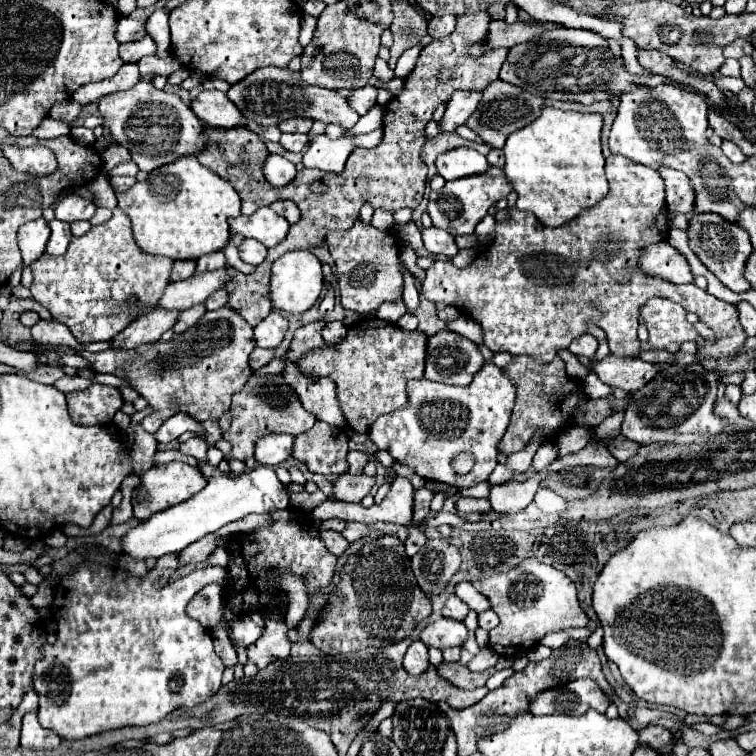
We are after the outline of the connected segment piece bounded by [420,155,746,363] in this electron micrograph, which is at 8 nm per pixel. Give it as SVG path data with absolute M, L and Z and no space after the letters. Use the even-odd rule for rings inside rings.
M610 155L610 157L606 159L606 177L608 177L608 183L610 183L608 195L606 195L602 201L598 201L594 207L582 209L582 213L580 213L578 217L570 219L568 223L564 223L564 225L560 225L560 227L546 227L546 225L542 225L542 223L540 223L532 213L528 213L528 211L518 211L516 207L514 207L514 209L508 209L510 219L508 219L506 223L496 223L496 239L494 239L490 245L482 247L480 253L478 253L478 257L476 257L468 267L460 269L460 267L452 265L450 261L434 261L432 267L426 271L426 279L424 279L422 287L420 287L422 295L424 295L428 301L444 301L446 305L456 307L462 315L466 315L466 317L470 317L472 321L480 323L480 325L482 325L482 331L484 331L484 343L486 343L486 347L488 347L490 351L494 351L494 353L504 351L504 353L512 353L512 355L532 355L532 357L536 357L536 359L542 361L542 363L552 361L552 359L556 357L556 351L558 351L558 349L566 349L566 347L574 341L574 337L578 337L580 333L586 333L588 325L592 325L592 323L600 325L600 327L606 331L608 345L610 345L610 353L614 353L614 355L618 355L618 357L636 357L636 355L642 351L642 349L640 349L638 335L636 335L640 309L642 309L642 307L646 305L646 301L652 299L652 297L668 297L670 301L680 303L686 311L694 311L706 325L710 325L710 327L718 333L718 339L716 339L716 341L704 341L704 349L702 349L704 355L712 355L712 357L716 357L716 359L736 355L736 353L744 347L746 333L744 333L742 325L738 323L738 309L736 309L734 305L712 297L708 291L696 287L694 283L674 285L674 283L670 283L670 281L664 281L664 279L658 279L658 277L648 277L648 275L642 275L640 271L636 271L636 261L638 261L638 257L640 257L640 251L642 251L646 245L652 245L652 243L658 243L658 241L666 241L666 239L668 239L668 223L666 223L666 219L668 219L668 209L666 209L666 203L664 203L664 179L662 179L654 169L644 167L644 165L640 165L640 163L634 163L634 161L628 161L628 159L622 157L622 155Z

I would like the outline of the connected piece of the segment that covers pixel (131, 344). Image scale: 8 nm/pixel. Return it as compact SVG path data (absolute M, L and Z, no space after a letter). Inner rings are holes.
M152 309L148 315L132 321L122 333L112 337L114 349L136 349L144 343L158 341L178 321L178 309Z

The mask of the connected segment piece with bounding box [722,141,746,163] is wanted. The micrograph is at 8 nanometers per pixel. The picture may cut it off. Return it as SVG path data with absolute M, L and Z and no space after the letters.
M724 141L724 143L722 143L722 151L724 151L724 155L728 155L730 161L734 161L734 163L742 163L742 161L746 159L744 153L742 153L734 143L730 143L730 141Z

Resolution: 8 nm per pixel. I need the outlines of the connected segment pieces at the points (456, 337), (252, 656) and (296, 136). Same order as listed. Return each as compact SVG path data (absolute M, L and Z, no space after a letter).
M450 329L438 331L426 343L426 371L428 381L448 385L468 385L474 373L484 365L484 357L474 341Z
M270 621L264 637L258 639L256 643L248 645L248 659L258 665L258 669L264 669L272 659L288 657L290 655L290 641L286 637L286 625Z
M282 133L280 137L280 145L288 151L294 151L294 153L300 153L308 143L308 135L304 133Z

